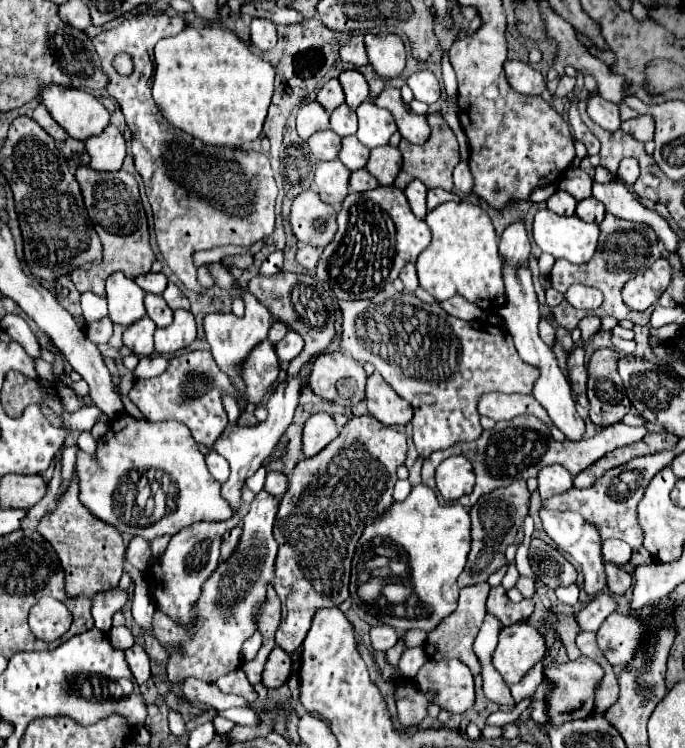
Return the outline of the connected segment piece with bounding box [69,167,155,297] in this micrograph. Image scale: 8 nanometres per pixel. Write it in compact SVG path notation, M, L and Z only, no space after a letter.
M79 167L75 177L81 185L87 213L101 237L105 253L103 253L103 261L97 267L87 271L75 269L69 277L81 293L91 291L99 297L105 297L105 279L111 273L121 271L125 277L135 279L151 269L151 263L155 261L155 253L151 251L151 245L149 245L147 217L139 199L137 181L129 173L125 171L101 173L101 171L93 171L91 167Z

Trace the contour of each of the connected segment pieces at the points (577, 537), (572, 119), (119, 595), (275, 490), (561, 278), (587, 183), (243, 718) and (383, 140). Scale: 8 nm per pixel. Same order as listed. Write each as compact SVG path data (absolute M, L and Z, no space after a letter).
M541 507L539 511L543 529L547 531L547 535L555 541L555 545L569 553L583 569L585 575L585 591L589 595L595 595L599 591L605 589L605 571L603 571L603 555L601 555L601 543L599 543L599 531L589 525L587 521L583 521L583 517L579 517L577 513L567 513L567 511L551 511Z
M578 99L571 101L571 107L569 107L569 125L573 129L573 135L577 141L581 141L585 147L587 147L587 155L595 155L599 151L599 141L593 137L593 133L583 125L583 121L579 119L579 113L575 111L575 103L578 103Z
M121 587L99 591L97 595L93 595L91 601L93 601L91 615L93 615L95 627L101 629L103 633L109 633L111 617L115 611L121 611L125 607L125 603L129 601L129 591Z
M269 471L267 481L265 481L265 491L275 497L283 497L287 491L287 475L277 473L277 471Z
M607 213L599 227L601 227L601 237L599 237L599 247L597 247L593 259L585 265L571 265L569 261L559 259L559 261L555 261L549 279L551 279L553 289L557 289L557 291L567 291L567 287L571 287L573 283L587 283L587 287L603 289L603 295L605 295L603 305L597 311L577 311L569 303L563 301L557 307L551 307L551 319L567 331L573 331L585 315L597 315L597 317L611 315L615 319L629 319L635 325L647 325L645 311L639 313L639 311L629 309L625 305L625 301L621 299L621 289L637 273L643 273L653 261L657 261L659 257L665 257L667 251L663 249L663 245L659 245L655 233L651 233L651 229L647 229L647 225L639 225L639 223L631 223L631 221L619 221L617 217L611 217Z
M567 169L567 173L563 173L563 177L557 183L559 189L571 193L577 201L591 197L591 185L593 179L581 169Z
M227 709L227 711L219 713L219 715L235 721L239 725L251 725L251 727L259 725L259 717L257 717L257 713L253 709Z
M369 99L363 101L357 107L357 117L359 117L357 137L369 149L387 145L389 143L389 137L397 131L397 125L395 125L391 113L387 113L387 109L377 107Z

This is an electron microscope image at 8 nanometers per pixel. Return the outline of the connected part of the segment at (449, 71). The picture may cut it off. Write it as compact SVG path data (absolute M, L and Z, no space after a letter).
M443 51L443 59L441 59L441 71L443 71L443 85L445 85L445 101L453 101L455 93L457 93L457 81L455 81L455 71L449 63L449 53Z

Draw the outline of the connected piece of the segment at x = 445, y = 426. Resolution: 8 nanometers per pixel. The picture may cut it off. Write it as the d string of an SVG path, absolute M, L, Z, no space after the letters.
M403 291L393 297L375 297L361 301L339 301L343 315L341 323L341 353L357 361L369 361L391 389L413 407L413 443L419 457L429 457L435 451L451 447L455 441L475 441L481 435L477 403L485 393L521 393L531 395L539 371L519 359L511 335L487 321L459 321L447 317L439 305L421 303L415 293Z

